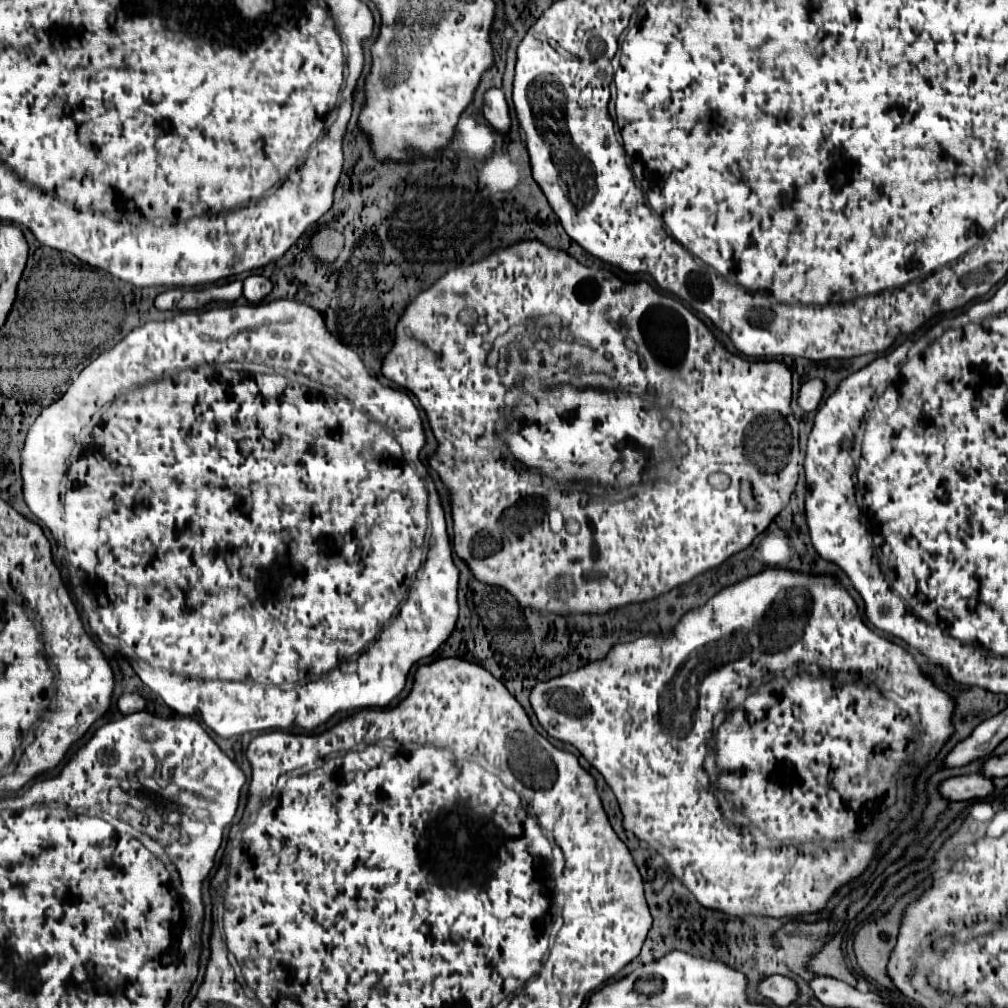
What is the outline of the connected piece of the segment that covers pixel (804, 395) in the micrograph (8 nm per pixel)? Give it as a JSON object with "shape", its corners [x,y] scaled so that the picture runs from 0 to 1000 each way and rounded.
{"shape":[[[803,376],[795,382],[795,388],[793,388],[793,394],[791,394],[791,400],[797,408],[809,408],[814,394],[816,394],[816,388],[818,388],[818,380],[814,376]]]}

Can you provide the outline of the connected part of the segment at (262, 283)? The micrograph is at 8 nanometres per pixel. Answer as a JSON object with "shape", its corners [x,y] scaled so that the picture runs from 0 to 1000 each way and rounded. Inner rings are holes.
{"shape":[[[249,273],[243,277],[243,285],[241,285],[241,293],[247,301],[257,301],[261,299],[267,291],[269,291],[271,283],[265,275],[261,273]]]}

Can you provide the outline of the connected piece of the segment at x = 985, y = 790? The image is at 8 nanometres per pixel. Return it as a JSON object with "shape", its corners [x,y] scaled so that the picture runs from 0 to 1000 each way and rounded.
{"shape":[[[955,769],[945,771],[934,779],[934,787],[943,795],[961,795],[961,793],[979,793],[985,787],[985,773],[975,769]]]}

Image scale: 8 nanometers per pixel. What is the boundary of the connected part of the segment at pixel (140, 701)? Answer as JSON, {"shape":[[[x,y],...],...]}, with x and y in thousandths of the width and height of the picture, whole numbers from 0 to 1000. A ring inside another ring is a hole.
{"shape":[[[128,688],[128,689],[122,689],[118,695],[118,705],[122,709],[128,709],[128,707],[134,707],[134,705],[142,705],[144,703],[144,693],[138,689],[138,688]]]}

